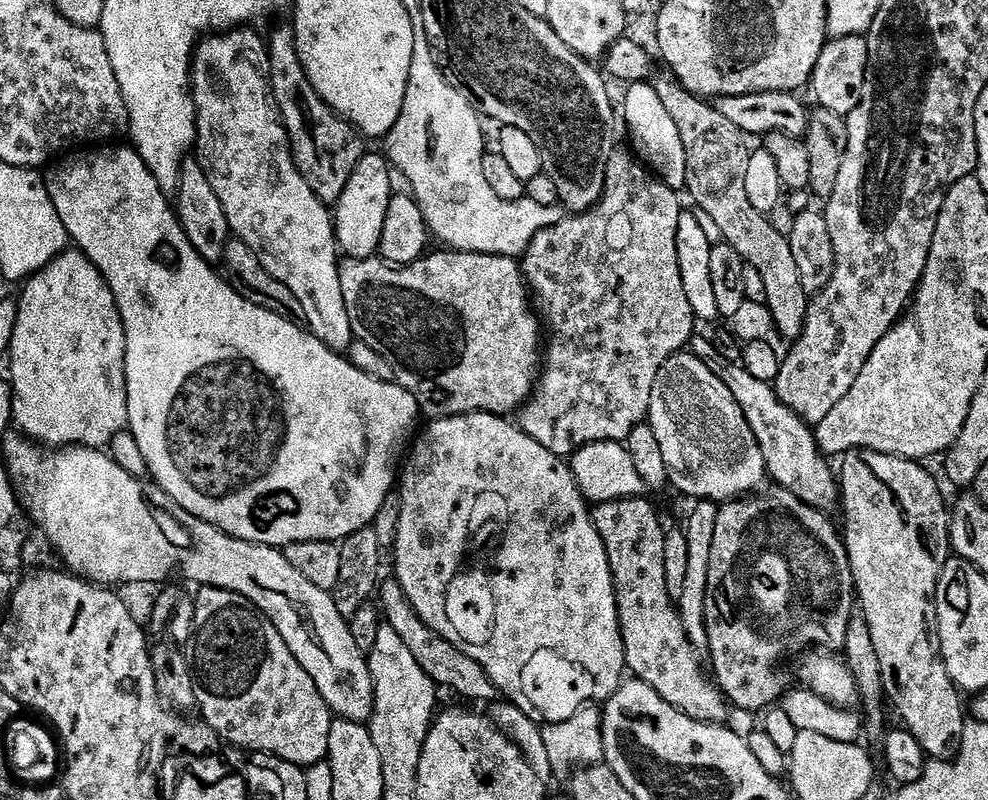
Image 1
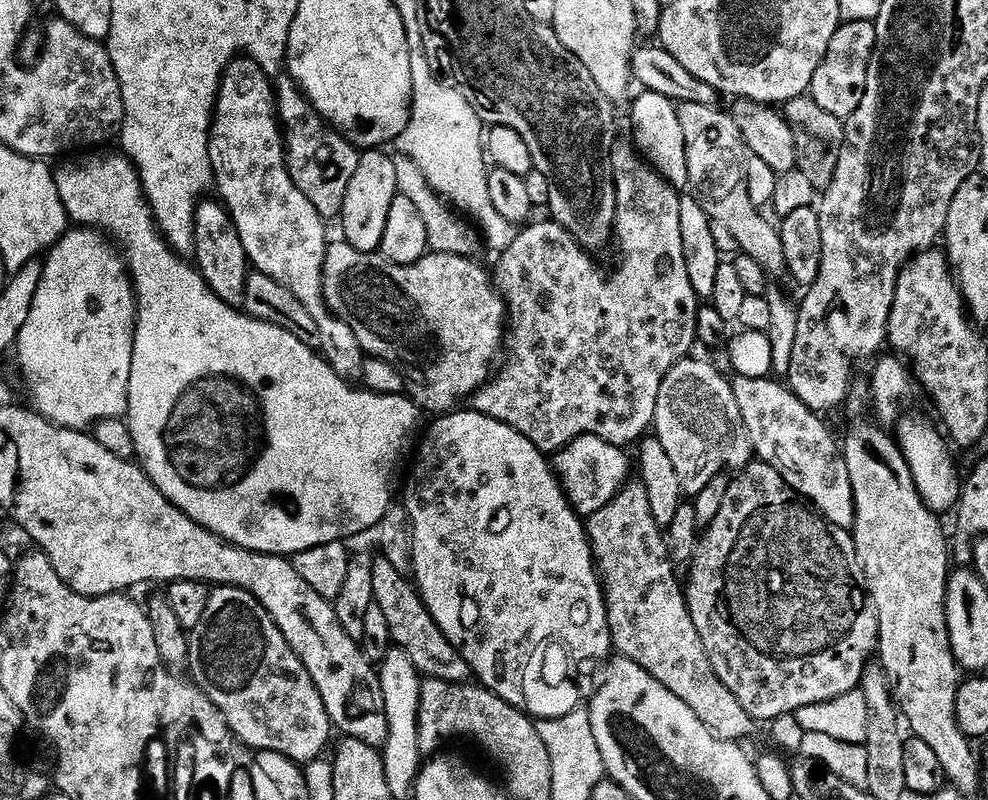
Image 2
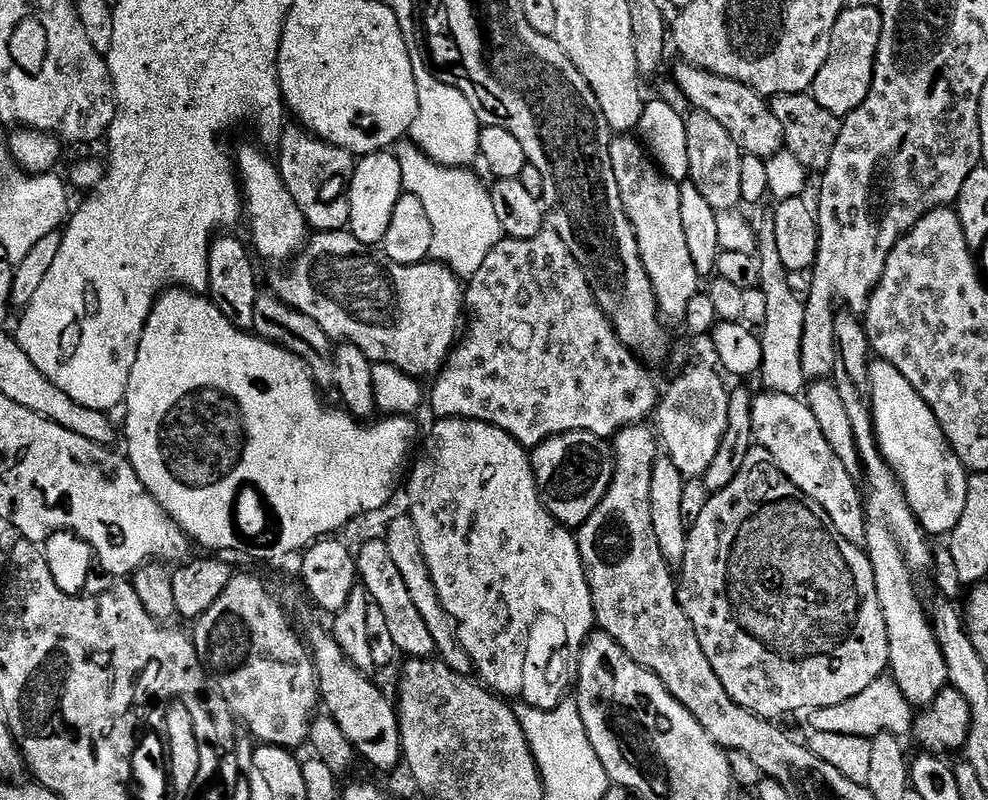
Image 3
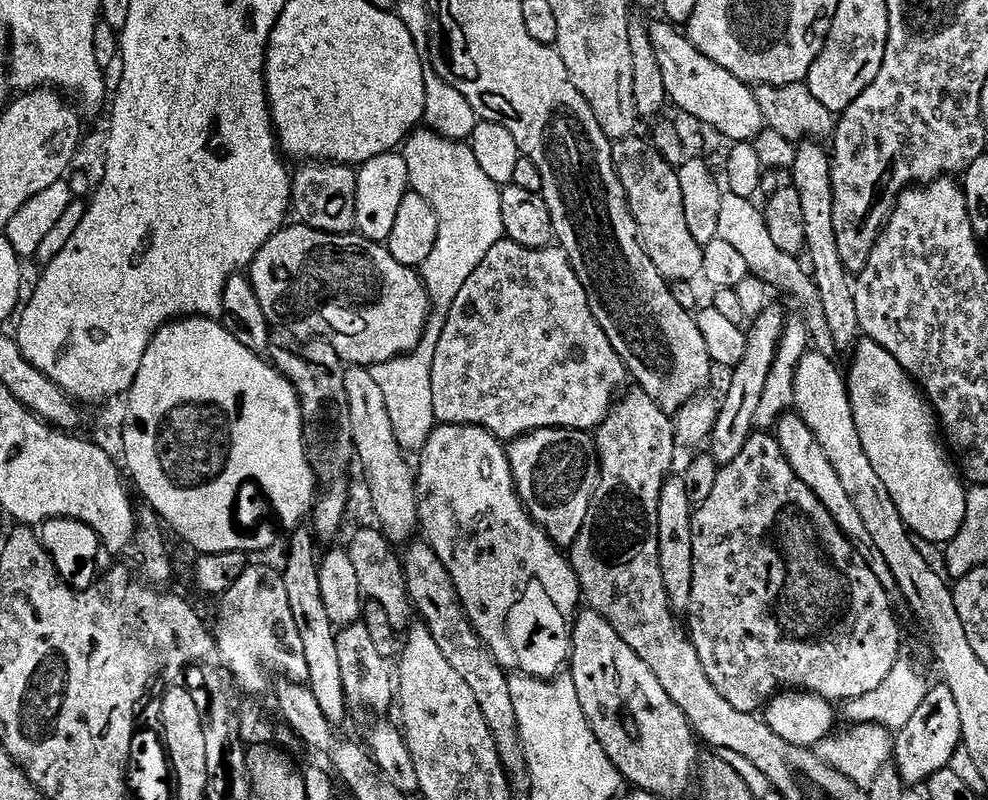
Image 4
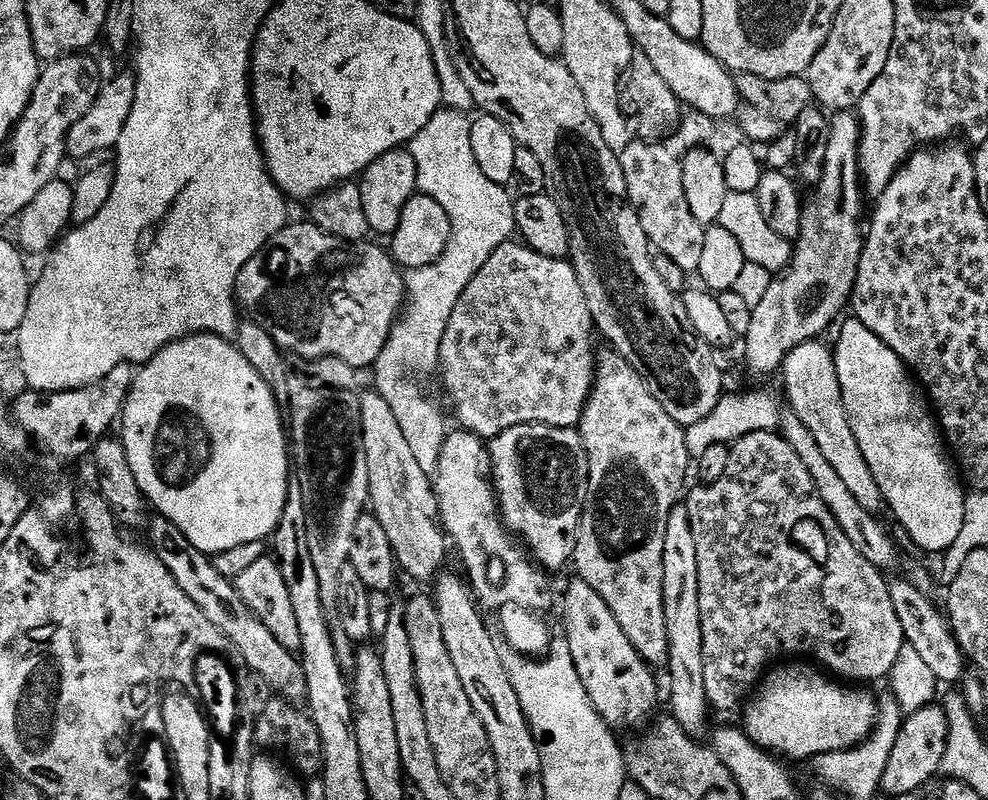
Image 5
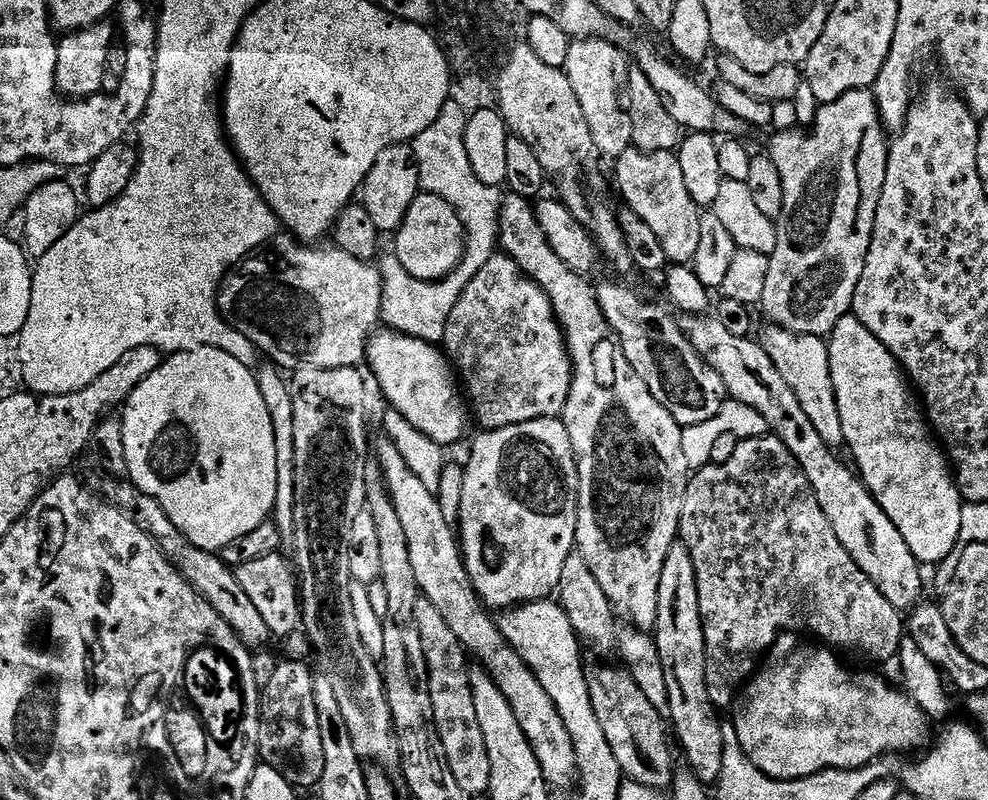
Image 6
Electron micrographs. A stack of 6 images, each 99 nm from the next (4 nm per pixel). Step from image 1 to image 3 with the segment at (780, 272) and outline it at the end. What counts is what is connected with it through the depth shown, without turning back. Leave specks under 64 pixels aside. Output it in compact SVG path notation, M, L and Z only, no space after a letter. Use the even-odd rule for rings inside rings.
M693 111L687 117L688 145L690 146L690 182L710 202L717 212L730 212L739 209L742 204L742 162L745 153L734 139L710 114Z

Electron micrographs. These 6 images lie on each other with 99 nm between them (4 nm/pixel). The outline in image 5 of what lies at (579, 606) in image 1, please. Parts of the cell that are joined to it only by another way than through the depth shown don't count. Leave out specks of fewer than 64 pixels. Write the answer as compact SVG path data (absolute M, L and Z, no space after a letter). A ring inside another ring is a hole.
M449 431L445 435L434 477L441 525L455 551L457 548L464 559L463 571L479 603L485 609L488 607L500 612L498 628L504 633L510 646L526 656L539 657L549 651L554 639L552 628L548 625L548 611L552 608L549 573L533 563L529 553L517 543L500 515L496 489L491 478L492 457L489 445L472 432L455 431ZM488 556L504 563L504 582L500 588L492 584L488 577Z

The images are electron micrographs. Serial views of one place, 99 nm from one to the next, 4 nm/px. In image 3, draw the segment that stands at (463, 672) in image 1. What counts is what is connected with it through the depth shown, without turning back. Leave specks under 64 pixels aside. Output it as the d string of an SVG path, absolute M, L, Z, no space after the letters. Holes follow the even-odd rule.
M382 538L366 541L360 552L358 548L355 558L359 583L368 591L368 599L383 611L397 653L408 658L431 657L436 652L434 637L430 635L426 622L422 622L422 614L418 614L418 606L414 606L414 598L410 598L410 590L406 590L406 582L402 582L402 573L392 561L390 550L386 550L386 542Z

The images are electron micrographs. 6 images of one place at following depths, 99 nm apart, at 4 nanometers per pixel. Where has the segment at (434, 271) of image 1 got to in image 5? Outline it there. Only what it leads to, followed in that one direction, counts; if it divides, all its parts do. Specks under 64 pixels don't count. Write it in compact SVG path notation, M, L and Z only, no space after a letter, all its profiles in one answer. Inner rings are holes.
M311 222L305 224L289 223L278 234L274 234L266 242L266 246L258 254L254 254L254 258L250 258L250 262L246 262L246 266L242 266L242 274L238 274L238 282L236 283L236 303L239 311L244 312L249 321L258 326L262 326L262 330L266 330L266 334L270 334L270 338L274 338L274 342L285 353L300 356L301 361L306 360L322 360L325 358L335 358L341 360L343 364L348 365L349 369L356 368L371 369L376 363L378 354L382 354L382 350L388 341L388 335L392 333L392 325L396 323L401 315L402 309L406 304L406 293L404 290L404 277L401 269L398 267L395 259L387 251L384 252L376 244L368 244L369 242L360 242L355 247L349 246L345 241L327 236L321 228Z

